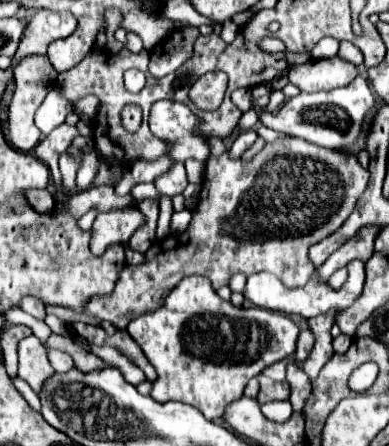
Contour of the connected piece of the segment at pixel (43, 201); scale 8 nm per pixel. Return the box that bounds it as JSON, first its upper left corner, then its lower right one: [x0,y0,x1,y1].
[26,189,56,215]

